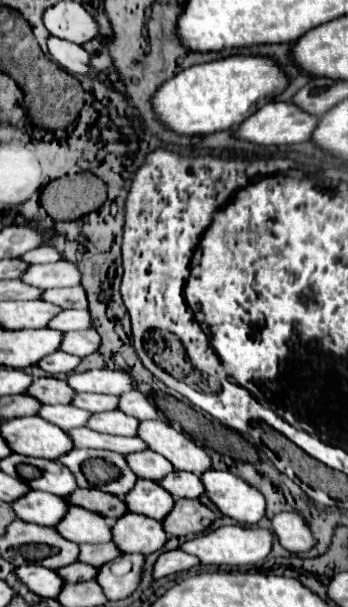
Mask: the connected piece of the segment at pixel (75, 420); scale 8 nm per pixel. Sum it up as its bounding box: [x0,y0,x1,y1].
[38,404,92,430]

